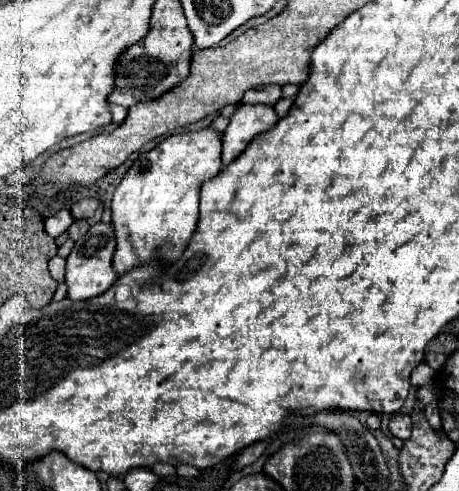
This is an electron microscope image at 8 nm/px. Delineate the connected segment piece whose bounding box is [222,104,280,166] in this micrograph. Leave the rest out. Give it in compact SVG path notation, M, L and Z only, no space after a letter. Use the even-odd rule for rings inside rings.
M242 104L230 118L228 128L224 130L224 140L222 140L224 166L230 164L234 158L238 158L256 136L274 128L278 120L280 116L272 106Z

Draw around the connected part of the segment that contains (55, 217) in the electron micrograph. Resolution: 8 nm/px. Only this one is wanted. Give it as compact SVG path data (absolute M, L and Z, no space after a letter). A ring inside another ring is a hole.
M58 210L56 214L52 214L50 218L46 218L46 232L56 238L60 236L62 232L66 232L70 228L70 224L74 222L74 216L70 214L70 210Z

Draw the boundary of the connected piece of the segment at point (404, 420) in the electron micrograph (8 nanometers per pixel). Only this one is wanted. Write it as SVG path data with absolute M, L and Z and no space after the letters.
M394 414L394 416L390 418L388 430L390 430L392 436L396 436L396 438L400 438L400 440L408 440L408 438L410 438L410 430L412 430L410 416L408 416L408 414Z

